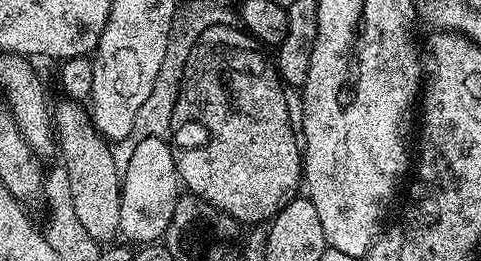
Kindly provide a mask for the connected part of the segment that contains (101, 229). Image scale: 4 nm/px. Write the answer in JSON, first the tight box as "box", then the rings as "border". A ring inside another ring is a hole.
{"box":[53,98,120,244],"border":[[[63,98],[60,101],[53,108],[53,127],[58,151],[63,151],[63,164],[67,167],[65,183],[73,199],[73,210],[90,237],[100,244],[112,243],[120,233],[120,161],[119,164],[115,161],[112,145],[91,125],[88,109],[78,100]]]}

